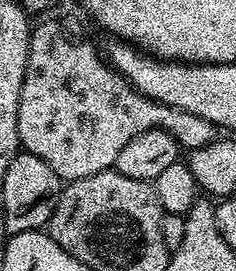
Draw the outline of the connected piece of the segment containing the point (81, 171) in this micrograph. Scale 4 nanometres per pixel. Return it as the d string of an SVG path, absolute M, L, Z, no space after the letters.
M42 23L39 27L37 24L31 30L28 65L18 106L18 141L25 154L40 157L40 161L44 161L44 165L63 181L92 177L92 173L111 170L116 157L120 157L120 149L124 149L132 137L140 137L140 133L152 129L167 131L178 142L179 148L190 151L208 145L220 135L212 121L204 121L196 117L196 113L169 107L140 94L116 68L110 66L101 50L97 51L82 39L66 35L60 24Z

